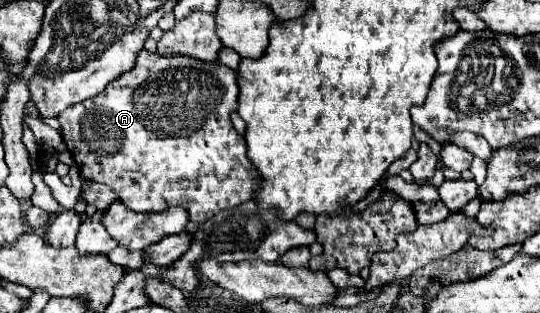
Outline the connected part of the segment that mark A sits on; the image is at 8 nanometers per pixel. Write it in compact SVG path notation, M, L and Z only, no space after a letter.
M142 50L138 54L136 66L122 74L118 80L114 80L112 84L106 86L106 90L102 90L96 98L88 98L88 102L80 102L80 106L70 106L68 110L64 110L58 120L62 124L62 138L64 144L68 146L68 150L72 152L72 158L76 160L80 172L84 174L84 178L92 180L92 182L102 182L108 184L116 194L118 200L122 204L126 204L130 210L136 212L158 212L170 206L182 206L188 210L190 220L192 222L206 222L208 218L212 218L216 212L226 210L226 208L234 208L246 200L252 198L252 190L256 190L256 186L260 186L260 178L256 178L256 170L252 170L252 162L248 162L246 156L246 146L244 146L244 138L234 130L230 114L236 112L236 102L238 102L238 84L236 84L236 70L220 64L220 62L200 62L196 58L188 58L188 56L162 56L158 52L148 52Z

